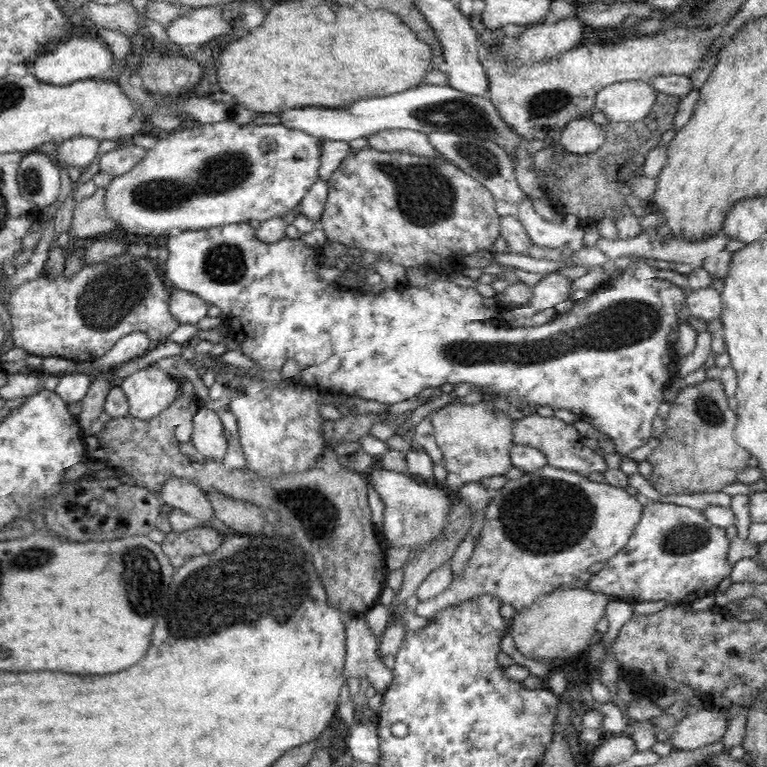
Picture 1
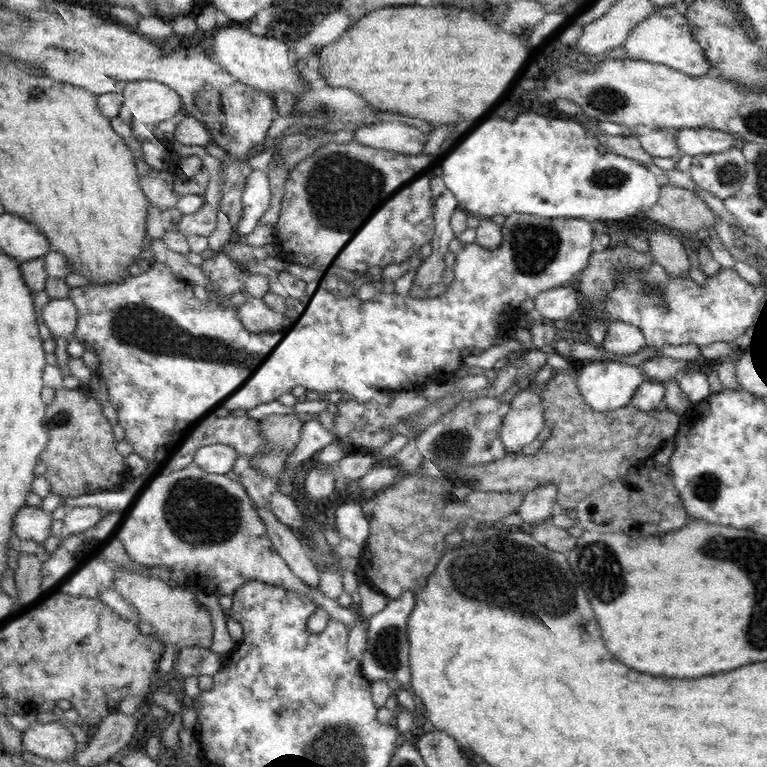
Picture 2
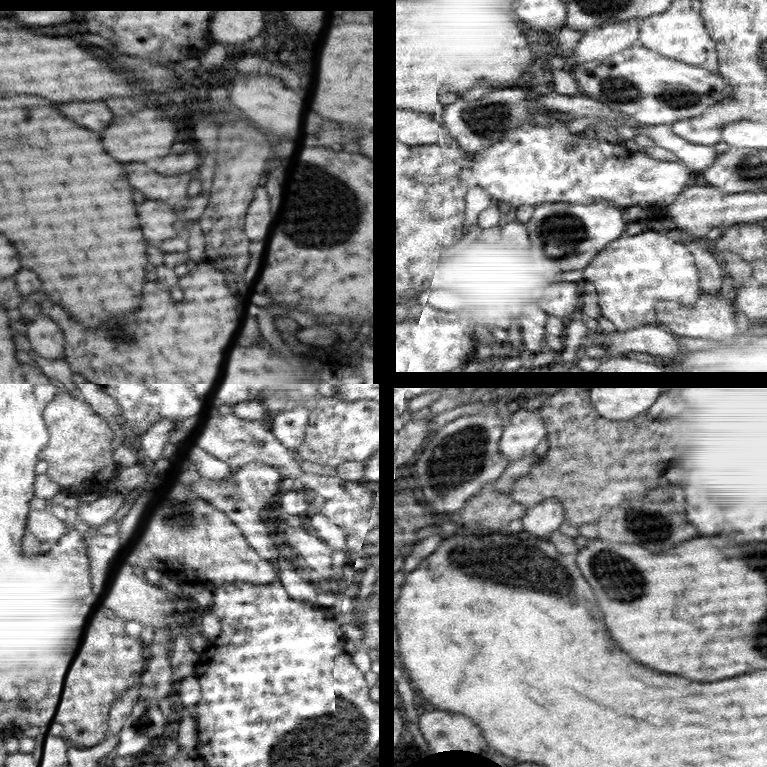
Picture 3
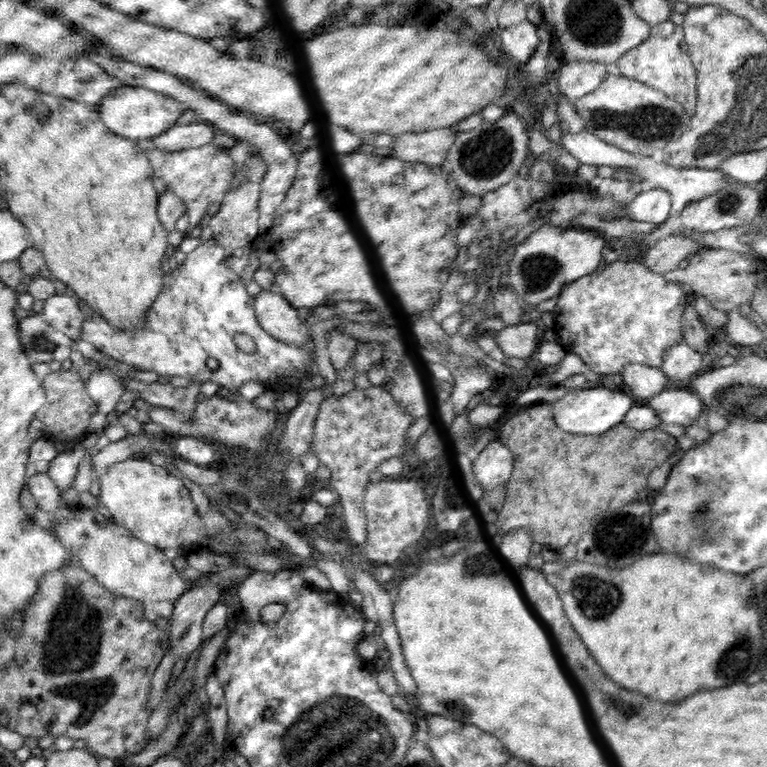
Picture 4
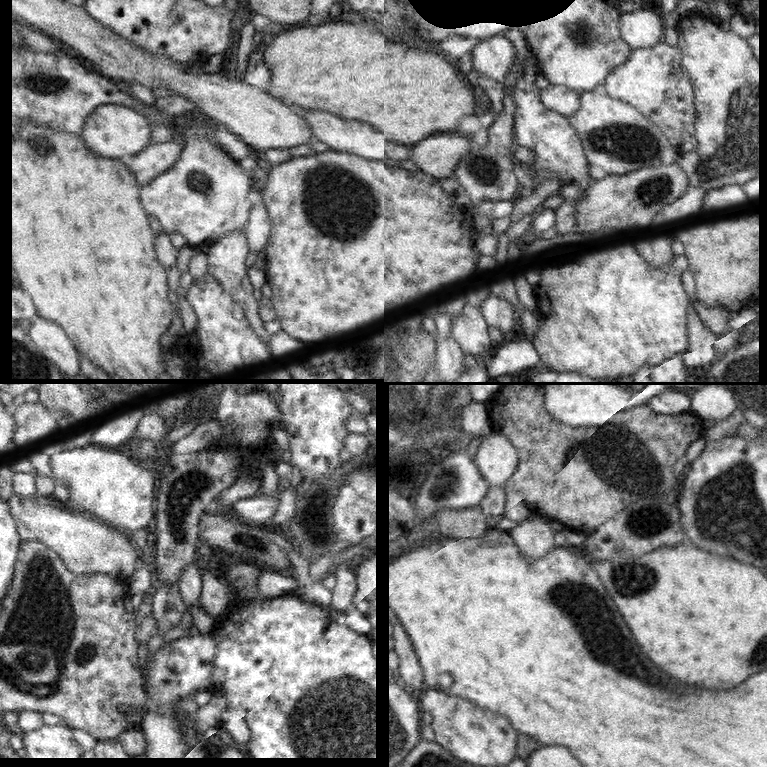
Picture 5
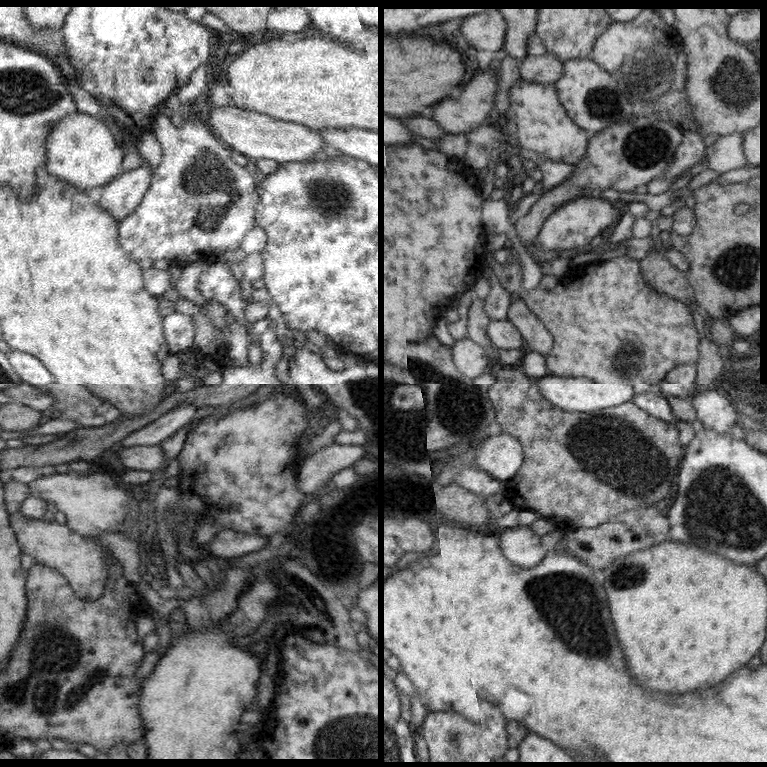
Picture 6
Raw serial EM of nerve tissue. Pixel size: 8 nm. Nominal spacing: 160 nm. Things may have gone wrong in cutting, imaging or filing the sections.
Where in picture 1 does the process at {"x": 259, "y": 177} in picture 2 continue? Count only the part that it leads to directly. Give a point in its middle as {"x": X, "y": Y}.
{"x": 565, "y": 232}

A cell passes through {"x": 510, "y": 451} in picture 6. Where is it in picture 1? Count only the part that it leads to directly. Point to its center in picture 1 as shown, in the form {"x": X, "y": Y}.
{"x": 208, "y": 435}

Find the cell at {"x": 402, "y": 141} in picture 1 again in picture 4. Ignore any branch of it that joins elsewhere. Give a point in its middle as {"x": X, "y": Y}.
{"x": 432, "y": 147}

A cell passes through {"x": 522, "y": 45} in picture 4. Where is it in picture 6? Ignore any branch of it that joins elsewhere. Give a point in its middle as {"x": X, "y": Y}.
{"x": 484, "y": 31}

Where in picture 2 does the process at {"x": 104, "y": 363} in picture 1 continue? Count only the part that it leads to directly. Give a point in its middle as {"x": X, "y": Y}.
{"x": 622, "y": 339}

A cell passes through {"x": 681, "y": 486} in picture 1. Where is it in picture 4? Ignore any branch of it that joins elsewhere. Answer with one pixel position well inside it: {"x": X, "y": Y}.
{"x": 68, "y": 411}

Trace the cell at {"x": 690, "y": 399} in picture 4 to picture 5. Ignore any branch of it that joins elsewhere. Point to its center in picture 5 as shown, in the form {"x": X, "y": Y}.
{"x": 715, "y": 402}

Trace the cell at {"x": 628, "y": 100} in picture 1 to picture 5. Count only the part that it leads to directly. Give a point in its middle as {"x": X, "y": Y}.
{"x": 113, "y": 131}

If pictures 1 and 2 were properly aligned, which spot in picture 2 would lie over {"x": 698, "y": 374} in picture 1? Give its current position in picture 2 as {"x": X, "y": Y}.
{"x": 74, "y": 379}

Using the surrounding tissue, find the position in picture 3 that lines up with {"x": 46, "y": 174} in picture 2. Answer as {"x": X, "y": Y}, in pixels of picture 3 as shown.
{"x": 34, "y": 186}

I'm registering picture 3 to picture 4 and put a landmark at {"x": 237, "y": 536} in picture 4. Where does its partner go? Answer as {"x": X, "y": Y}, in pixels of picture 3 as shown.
{"x": 208, "y": 542}

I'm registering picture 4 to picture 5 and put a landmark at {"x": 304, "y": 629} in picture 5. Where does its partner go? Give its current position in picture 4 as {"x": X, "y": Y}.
{"x": 326, "y": 634}

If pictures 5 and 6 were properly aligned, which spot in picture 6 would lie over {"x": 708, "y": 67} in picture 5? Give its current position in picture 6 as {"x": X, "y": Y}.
{"x": 694, "y": 38}

